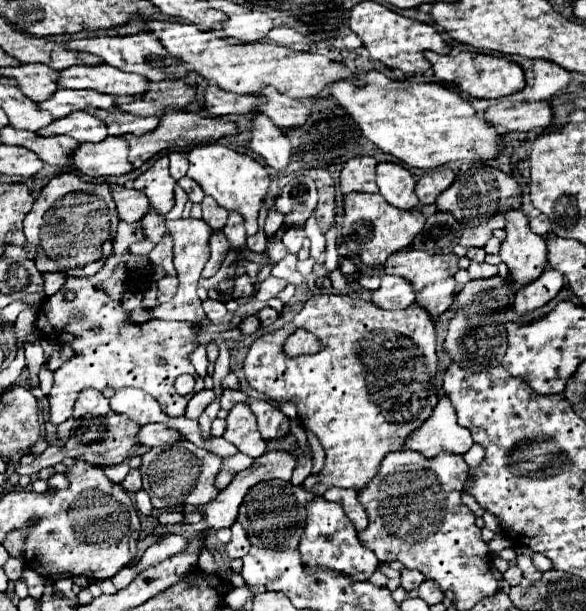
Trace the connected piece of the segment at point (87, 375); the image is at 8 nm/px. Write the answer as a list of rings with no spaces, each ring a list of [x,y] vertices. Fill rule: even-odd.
[[[121,220],[117,236],[113,240],[113,256],[107,258],[103,270],[91,278],[67,276],[67,282],[61,288],[61,292],[57,292],[55,296],[47,298],[41,304],[37,328],[43,332],[47,340],[55,344],[71,344],[75,350],[75,356],[69,362],[65,362],[59,370],[55,370],[55,384],[49,394],[49,422],[55,426],[71,418],[75,398],[83,388],[117,390],[117,388],[135,386],[149,392],[161,404],[161,410],[167,416],[183,416],[185,406],[189,402],[187,396],[179,396],[173,388],[173,382],[177,376],[191,374],[195,378],[195,390],[191,392],[191,396],[203,388],[203,380],[199,378],[193,364],[189,362],[189,354],[197,348],[195,328],[191,322],[149,320],[143,324],[131,324],[127,320],[129,312],[119,302],[111,300],[105,292],[95,288],[97,282],[113,274],[115,266],[119,266],[121,262],[127,262],[133,256],[129,252],[129,246],[143,240],[145,240],[145,234],[143,234],[141,222],[127,224]],[[65,290],[75,292],[73,302],[67,302],[63,298]]]

